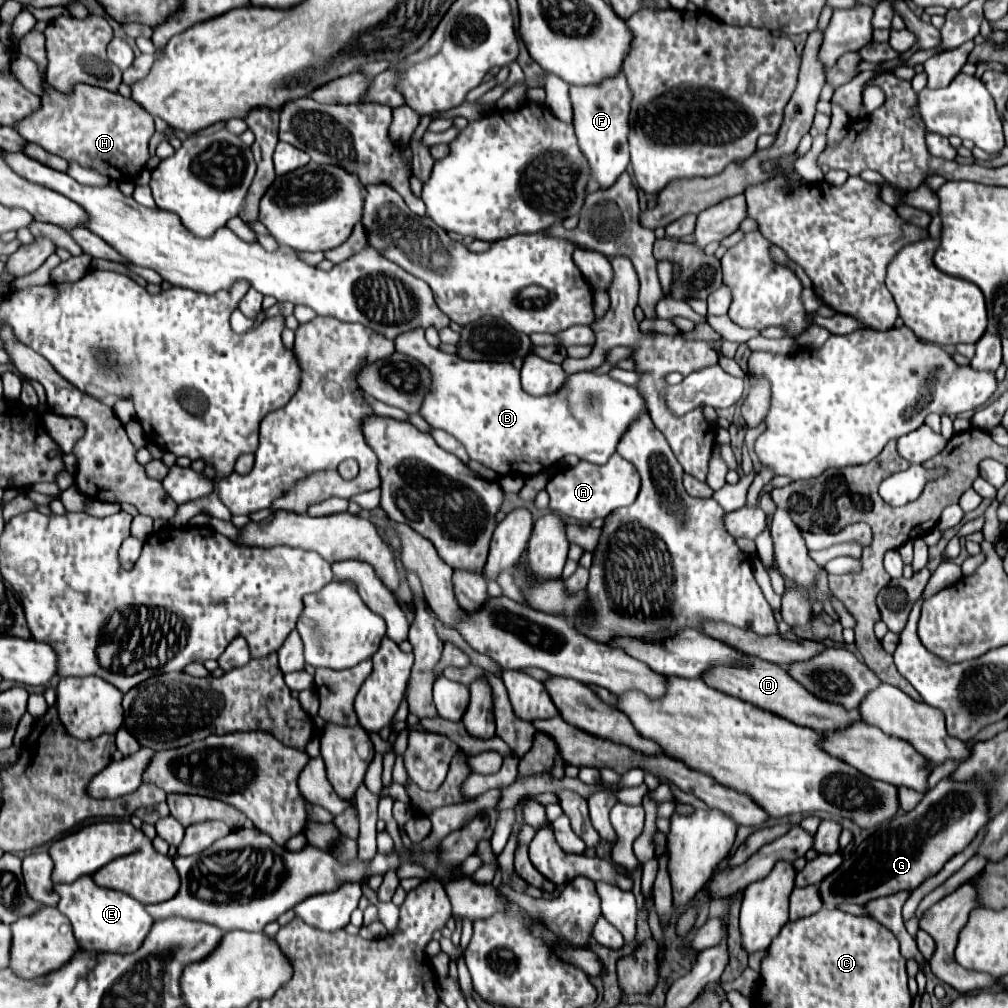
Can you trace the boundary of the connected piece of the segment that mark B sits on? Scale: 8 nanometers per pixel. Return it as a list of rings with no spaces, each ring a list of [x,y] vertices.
[[[425,331],[399,335],[395,349],[419,359],[433,371],[433,391],[425,399],[419,415],[435,429],[457,437],[471,459],[499,475],[535,475],[565,455],[577,455],[583,461],[603,465],[615,453],[629,421],[645,411],[637,389],[613,381],[609,375],[581,371],[569,375],[569,383],[557,395],[533,397],[521,389],[519,371],[511,363],[467,361],[449,355],[431,347]]]

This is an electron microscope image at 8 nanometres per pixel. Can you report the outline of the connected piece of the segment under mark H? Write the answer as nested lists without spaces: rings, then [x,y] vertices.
[[[77,85],[73,95],[61,95],[49,87],[41,99],[41,109],[15,127],[25,141],[37,143],[67,161],[73,159],[81,165],[95,167],[115,181],[137,179],[149,159],[147,147],[155,133],[153,117],[145,109],[137,107],[129,97],[93,85]]]

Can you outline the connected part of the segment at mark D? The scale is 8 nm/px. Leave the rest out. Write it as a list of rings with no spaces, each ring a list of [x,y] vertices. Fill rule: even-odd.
[[[743,655],[743,659],[749,659],[749,671],[721,671],[721,667],[717,667],[717,671],[709,671],[709,675],[705,675],[703,681],[723,693],[729,693],[731,697],[737,697],[759,709],[771,711],[795,725],[809,727],[819,733],[845,729],[861,721],[861,713],[857,709],[845,709],[839,703],[827,703],[825,699],[819,699],[817,695],[807,691],[801,683],[797,683],[781,665],[765,663],[763,659],[753,659],[747,655]]]

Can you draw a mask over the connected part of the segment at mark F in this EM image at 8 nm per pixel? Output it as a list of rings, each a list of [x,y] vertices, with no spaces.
[[[625,75],[609,79],[601,87],[571,87],[573,103],[573,125],[581,147],[581,153],[589,161],[589,173],[599,183],[599,189],[609,189],[629,165],[627,147],[627,117],[629,117],[629,87]]]

